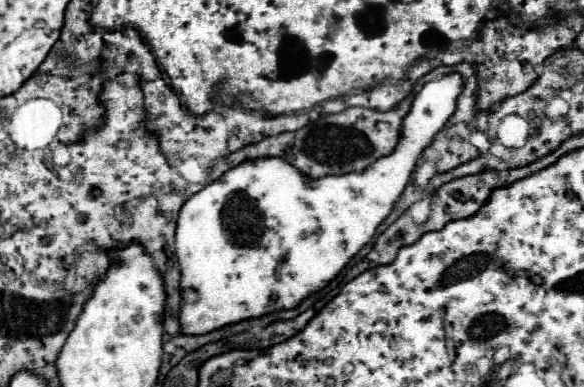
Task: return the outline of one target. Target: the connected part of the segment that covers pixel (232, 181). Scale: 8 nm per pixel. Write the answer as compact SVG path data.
M448 74L440 80L428 82L416 94L412 110L404 118L402 138L396 150L374 162L362 174L350 172L344 176L310 180L282 158L246 160L186 200L176 226L176 256L182 274L180 332L200 336L242 320L260 318L278 310L292 310L304 298L322 290L358 254L358 250L370 242L380 222L390 214L412 176L420 152L454 114L460 92L460 74Z

